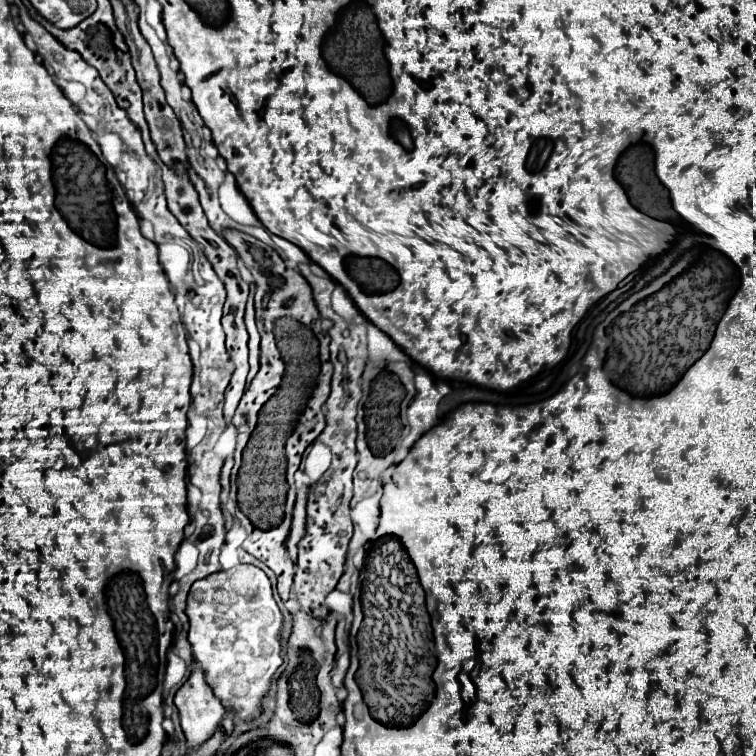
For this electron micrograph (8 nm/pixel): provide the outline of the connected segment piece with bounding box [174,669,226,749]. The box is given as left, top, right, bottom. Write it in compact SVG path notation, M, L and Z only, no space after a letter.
M194 669L190 679L176 691L174 703L180 711L180 725L188 747L196 749L206 743L222 723L226 709L214 699L210 687L202 679L202 671Z

